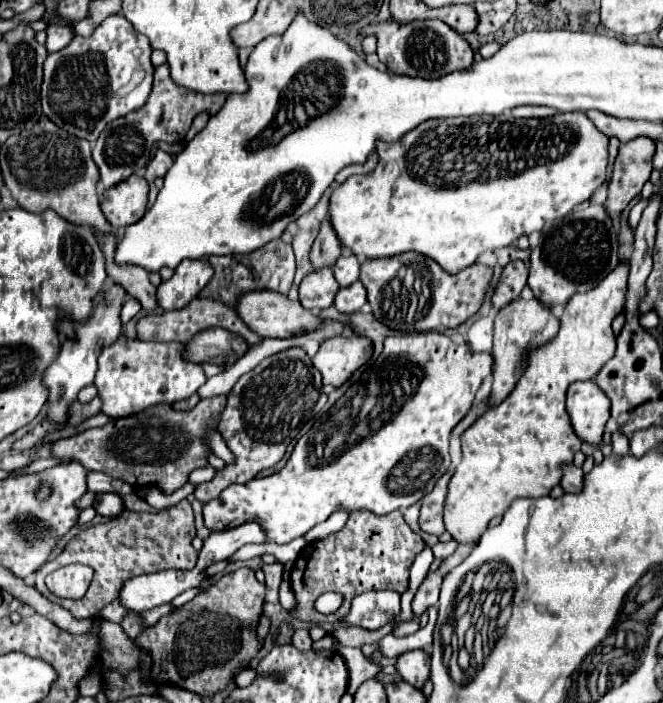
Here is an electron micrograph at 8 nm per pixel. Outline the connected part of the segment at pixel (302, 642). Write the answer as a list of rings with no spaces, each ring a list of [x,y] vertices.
[[[295,629],[293,637],[291,637],[291,643],[293,643],[299,651],[309,651],[311,645],[313,645],[313,641],[311,641],[307,629]]]

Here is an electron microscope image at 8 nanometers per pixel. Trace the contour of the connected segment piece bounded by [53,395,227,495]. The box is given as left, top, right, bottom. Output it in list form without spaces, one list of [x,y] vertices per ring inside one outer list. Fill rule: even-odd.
[[[215,395],[209,399],[201,399],[193,409],[189,411],[175,411],[169,403],[157,403],[147,407],[145,411],[137,413],[137,415],[129,415],[129,417],[121,417],[121,419],[113,419],[103,427],[95,427],[95,429],[87,429],[81,435],[69,437],[69,439],[61,439],[53,443],[53,455],[61,461],[79,461],[83,463],[83,467],[87,471],[103,471],[115,479],[121,479],[133,487],[143,487],[143,485],[155,485],[161,493],[173,493],[179,487],[183,487],[189,479],[189,473],[199,469],[199,467],[207,467],[209,461],[209,453],[211,447],[207,443],[207,433],[217,431],[217,423],[221,417],[221,411],[225,409],[225,395]]]

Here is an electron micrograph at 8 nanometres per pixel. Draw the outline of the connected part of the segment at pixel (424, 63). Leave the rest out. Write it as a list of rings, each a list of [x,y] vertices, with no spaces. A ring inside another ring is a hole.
[[[425,19],[425,21],[411,21],[411,23],[397,23],[397,21],[383,21],[375,25],[367,25],[359,31],[361,37],[375,35],[377,37],[377,55],[381,63],[387,65],[391,73],[397,75],[411,75],[421,79],[439,79],[451,71],[461,71],[471,67],[473,51],[463,35],[453,31],[449,25]]]

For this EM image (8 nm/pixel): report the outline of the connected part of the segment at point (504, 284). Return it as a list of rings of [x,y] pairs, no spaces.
[[[511,261],[499,279],[499,285],[493,293],[493,309],[499,311],[501,307],[505,307],[507,303],[511,303],[513,299],[517,299],[521,295],[521,289],[527,285],[527,267],[523,261]]]

